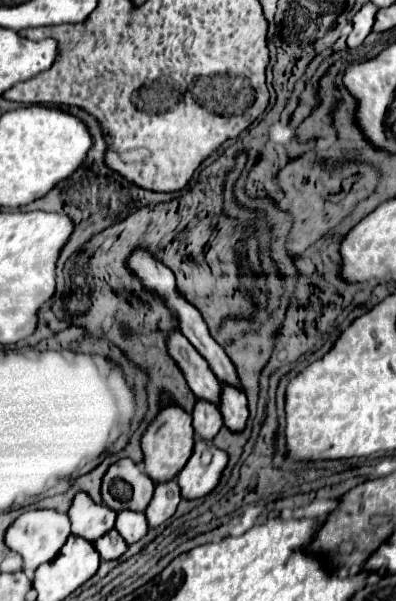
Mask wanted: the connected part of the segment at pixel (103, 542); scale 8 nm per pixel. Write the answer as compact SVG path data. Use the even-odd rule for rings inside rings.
M109 530L105 536L97 538L97 542L93 544L101 554L101 560L115 560L127 550L127 542L121 538L121 534L117 534L117 530Z

